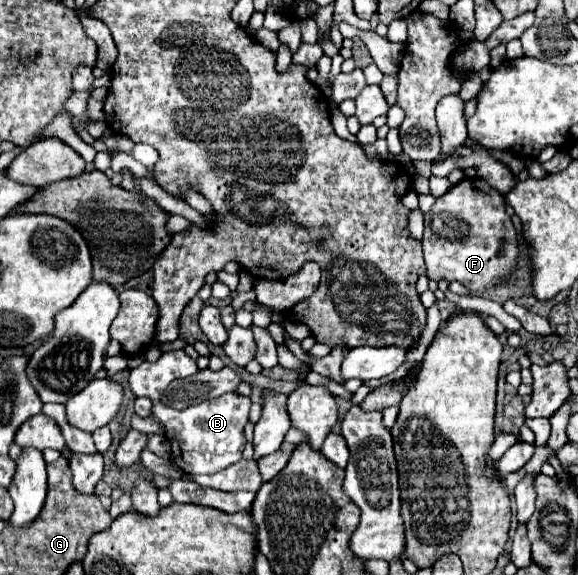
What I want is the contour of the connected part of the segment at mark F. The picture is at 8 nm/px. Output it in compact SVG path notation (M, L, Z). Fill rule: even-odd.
M465 178L465 180L461 180L459 184L455 184L449 192L445 192L443 196L439 196L439 198L435 200L435 204L431 206L431 210L425 214L423 252L425 252L425 266L427 266L427 278L429 278L429 280L435 280L435 282L437 282L437 280L441 280L441 278L445 278L447 282L459 280L459 282L461 282L467 290L489 290L489 288L493 288L493 286L499 286L499 284L507 282L509 274L515 270L519 248L517 248L517 232L515 232L515 228L513 228L513 224L511 224L509 214L505 212L505 202L503 202L503 196L501 196L495 188L491 188L485 180L481 180L481 178Z

